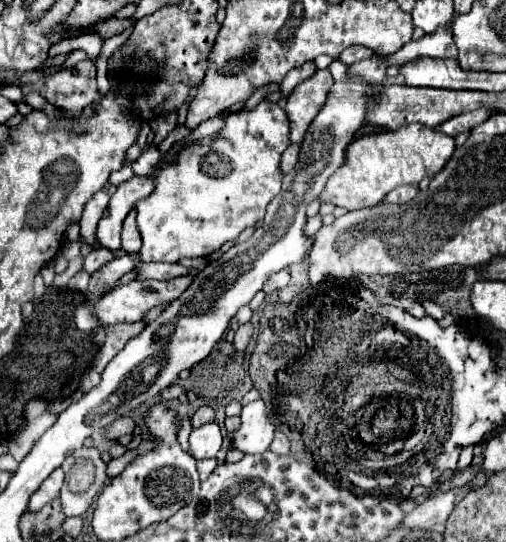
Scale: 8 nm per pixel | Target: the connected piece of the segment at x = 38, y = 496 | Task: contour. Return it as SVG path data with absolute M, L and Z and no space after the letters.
M56 468L42 482L42 486L32 494L30 504L28 504L28 510L42 510L42 506L46 506L48 502L52 502L58 496L60 488L62 488L62 480L64 480L64 472L62 472L62 468Z

